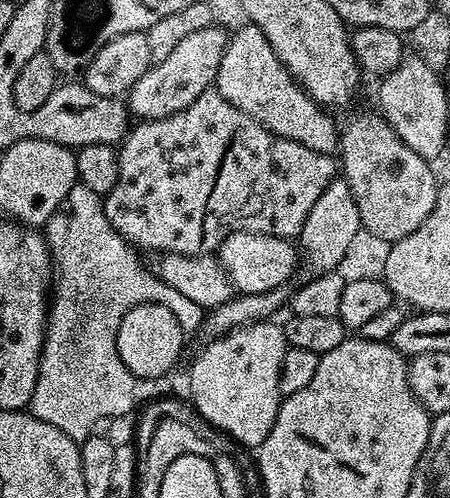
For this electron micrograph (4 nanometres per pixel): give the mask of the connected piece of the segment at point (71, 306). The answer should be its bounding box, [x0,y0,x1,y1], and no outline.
[30,182,185,441]

